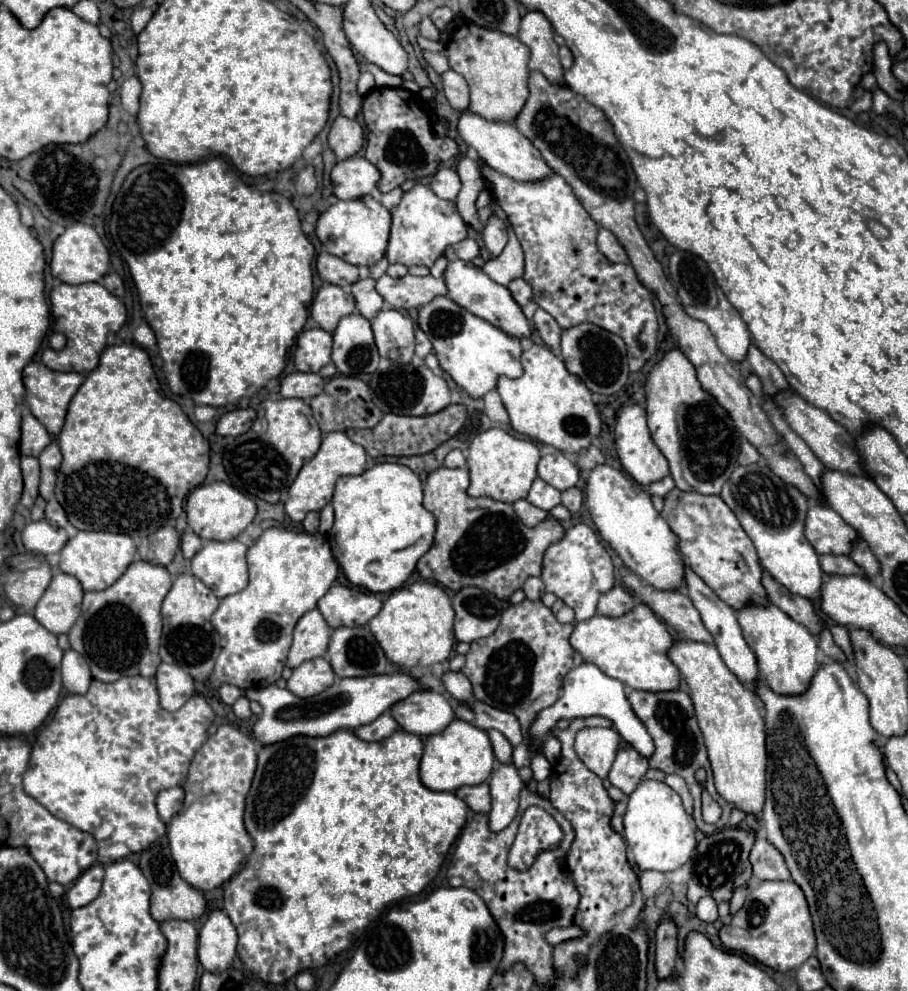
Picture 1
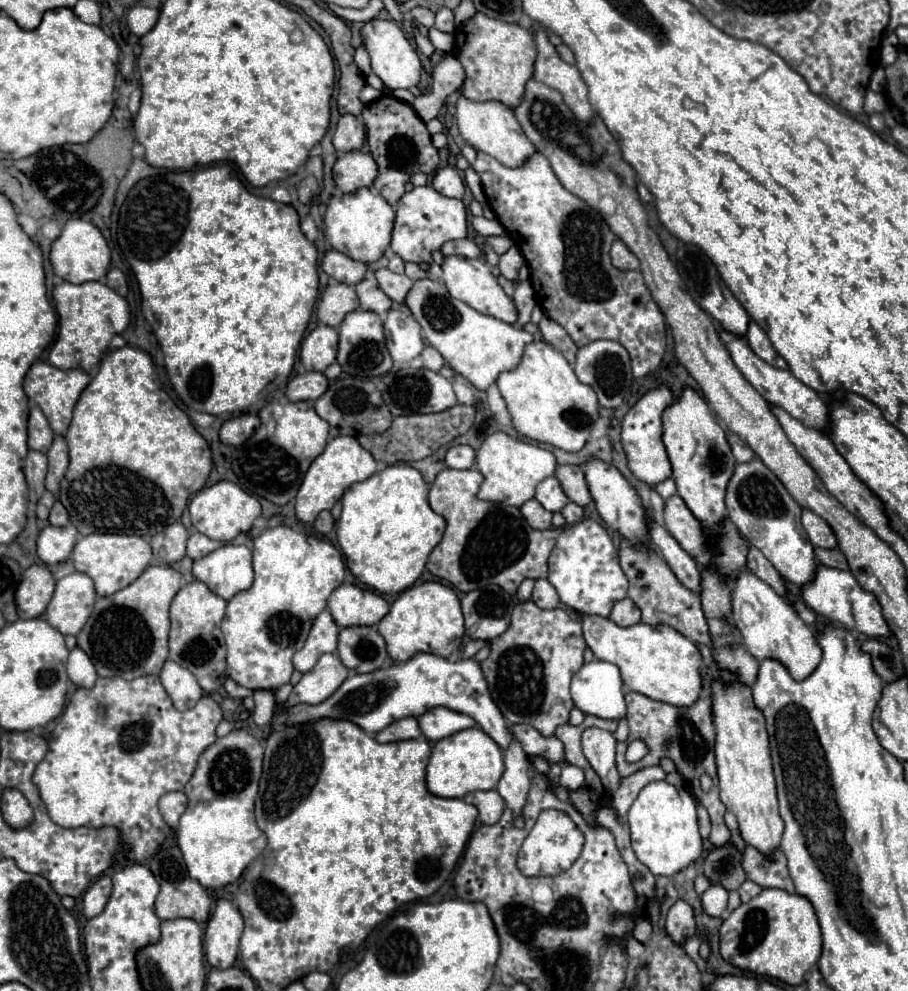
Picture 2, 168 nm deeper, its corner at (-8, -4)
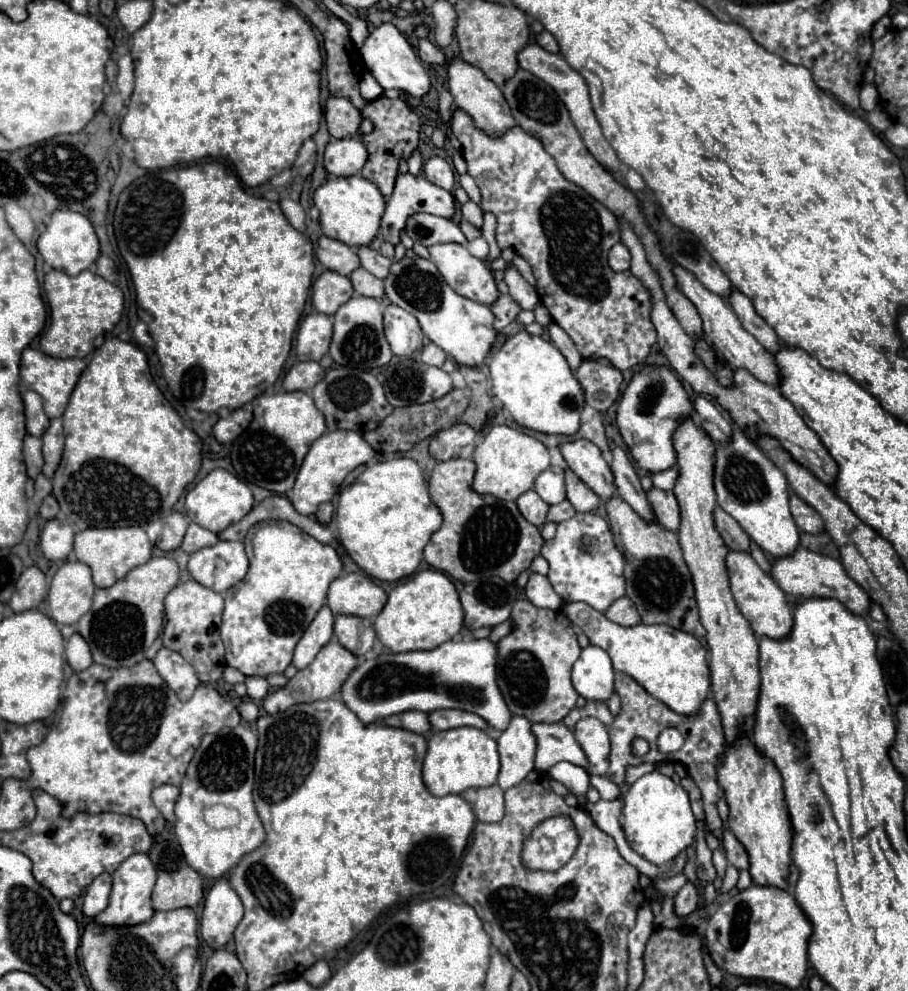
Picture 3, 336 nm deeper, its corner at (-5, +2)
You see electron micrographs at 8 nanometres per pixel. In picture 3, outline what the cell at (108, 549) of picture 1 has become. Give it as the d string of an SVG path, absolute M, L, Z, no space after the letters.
M109 527L109 529L85 529L75 535L75 555L81 563L93 571L97 587L111 587L123 579L131 569L151 559L151 541L141 527Z

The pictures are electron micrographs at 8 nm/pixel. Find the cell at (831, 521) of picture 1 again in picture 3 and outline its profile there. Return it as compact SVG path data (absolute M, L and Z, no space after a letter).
M791 493L791 499L789 499L789 507L791 507L791 515L797 523L797 527L805 533L823 533L823 519L821 515L811 507L807 505L803 499L799 499L795 493Z

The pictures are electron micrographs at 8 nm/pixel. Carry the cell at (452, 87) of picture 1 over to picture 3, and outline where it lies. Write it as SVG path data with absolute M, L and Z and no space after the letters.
M419 39L419 57L421 57L421 61L433 63L433 65L445 63L445 55L429 39Z

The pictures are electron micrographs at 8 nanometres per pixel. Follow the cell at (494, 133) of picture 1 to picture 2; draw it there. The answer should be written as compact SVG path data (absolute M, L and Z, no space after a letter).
M464 97L458 99L456 103L456 123L460 129L462 139L472 145L476 151L488 153L506 167L522 167L534 153L536 147L530 143L530 139L524 135L520 123L514 117L514 111L504 107L502 103L496 101L486 101L486 103L472 103Z

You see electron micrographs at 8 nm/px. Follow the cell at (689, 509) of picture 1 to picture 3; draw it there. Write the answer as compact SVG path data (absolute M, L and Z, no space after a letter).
M651 487L647 491L647 501L651 503L653 515L659 525L665 525L665 529L673 529L673 531L679 529L681 515L679 515L679 505L677 505L673 491L663 491L663 489Z

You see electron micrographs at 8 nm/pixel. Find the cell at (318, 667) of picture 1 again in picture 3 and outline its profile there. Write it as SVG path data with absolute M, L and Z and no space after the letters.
M331 639L325 647L321 647L321 651L317 653L315 661L309 667L297 671L297 675L293 679L289 679L289 683L285 687L269 693L263 699L263 709L267 713L279 713L279 711L285 711L285 709L299 705L299 703L313 703L319 699L329 699L329 697L339 695L343 683L347 681L351 671L357 667L357 661L359 659L351 651L347 651L337 639Z

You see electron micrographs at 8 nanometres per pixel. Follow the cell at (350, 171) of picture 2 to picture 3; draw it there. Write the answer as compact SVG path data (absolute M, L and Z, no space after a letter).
M331 139L325 149L325 169L335 177L357 175L365 165L365 145L359 139Z

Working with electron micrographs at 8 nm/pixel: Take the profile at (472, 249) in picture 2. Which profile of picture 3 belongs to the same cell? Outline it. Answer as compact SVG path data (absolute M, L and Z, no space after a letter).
M431 213L411 215L407 219L405 233L413 241L417 241L425 247L435 245L435 243L461 243L461 245L467 245L465 235L461 233L461 229L451 219L437 217L437 215L431 215Z

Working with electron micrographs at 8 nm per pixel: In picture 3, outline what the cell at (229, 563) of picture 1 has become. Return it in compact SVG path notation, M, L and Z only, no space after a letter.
M217 541L217 545L191 553L189 559L191 577L217 593L223 593L241 581L247 569L249 561L245 547L237 541Z

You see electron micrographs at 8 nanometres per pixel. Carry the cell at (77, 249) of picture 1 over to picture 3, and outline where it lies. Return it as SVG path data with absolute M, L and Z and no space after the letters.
M69 209L53 211L49 225L37 239L37 249L39 249L41 257L45 259L45 263L49 263L53 269L63 271L67 275L77 275L77 273L89 269L95 263L95 259L99 257L99 241L93 231L93 225L89 223L89 219L85 215L73 213Z

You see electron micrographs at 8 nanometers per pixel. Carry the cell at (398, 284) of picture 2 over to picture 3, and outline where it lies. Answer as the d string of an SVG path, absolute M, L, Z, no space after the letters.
M357 247L357 255L359 255L359 261L361 261L361 267L371 271L375 277L385 279L389 275L391 259L383 257L379 251L375 251L371 247Z

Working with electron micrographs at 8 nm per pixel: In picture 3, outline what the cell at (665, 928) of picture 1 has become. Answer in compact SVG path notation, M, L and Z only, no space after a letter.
M687 881L679 893L675 895L675 911L677 915L689 915L691 911L697 909L697 903L699 903L699 893L695 889L695 885L691 881Z

